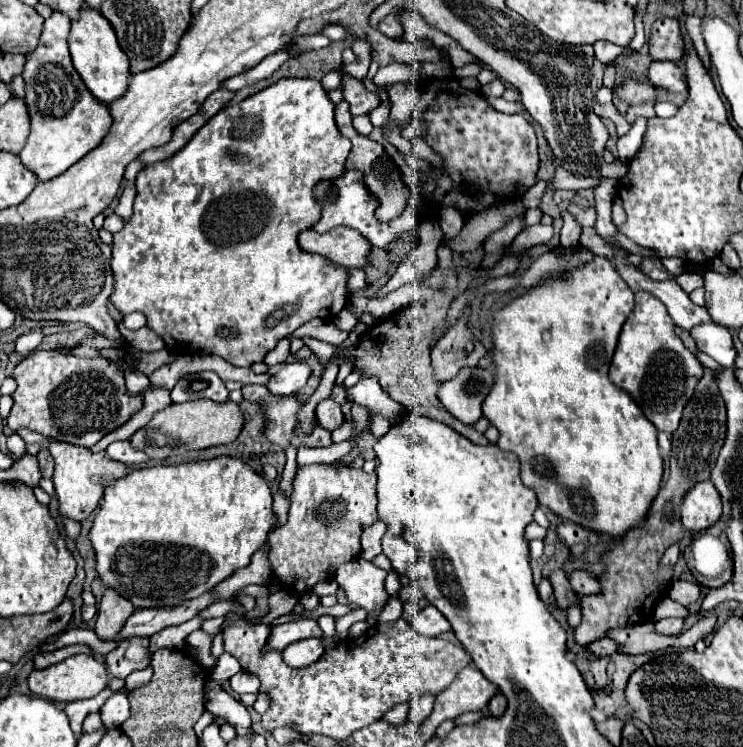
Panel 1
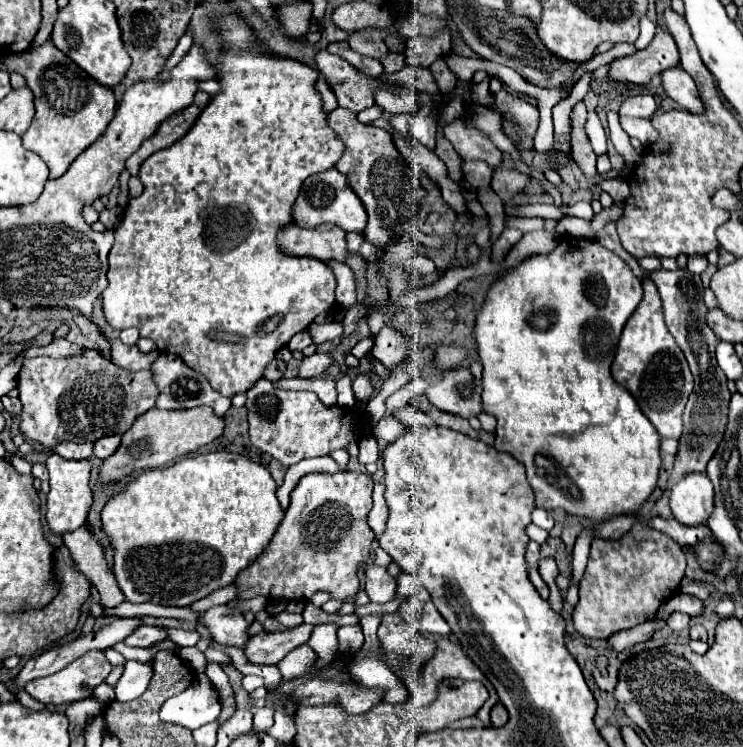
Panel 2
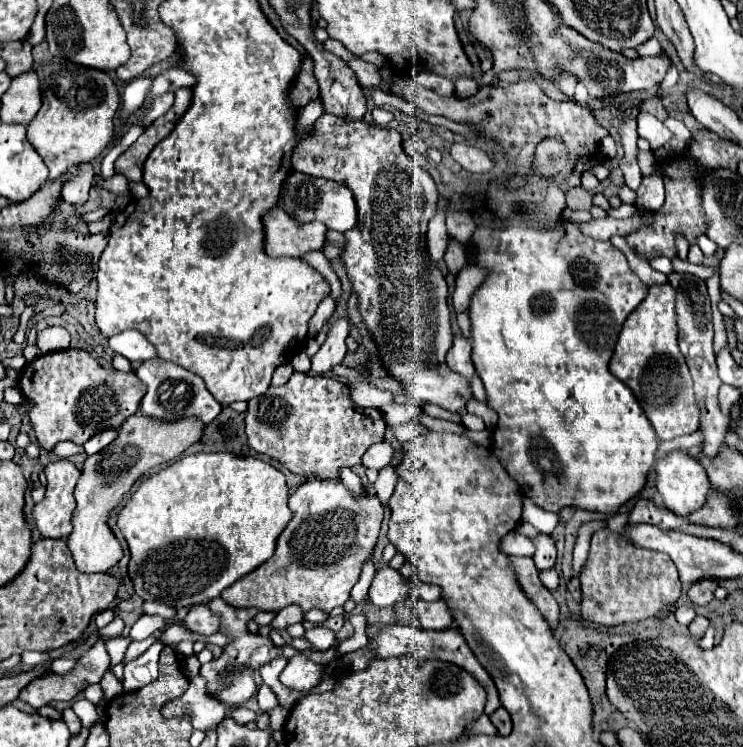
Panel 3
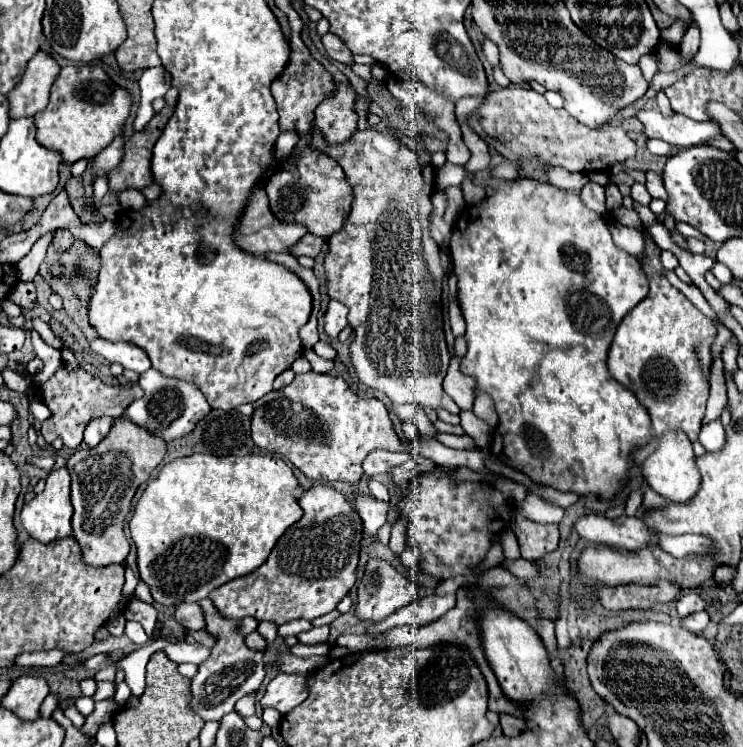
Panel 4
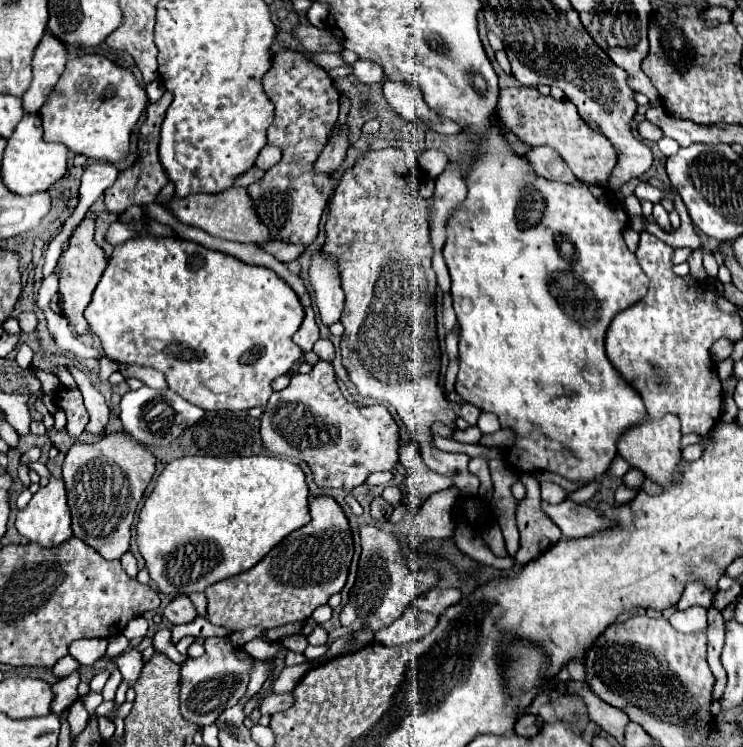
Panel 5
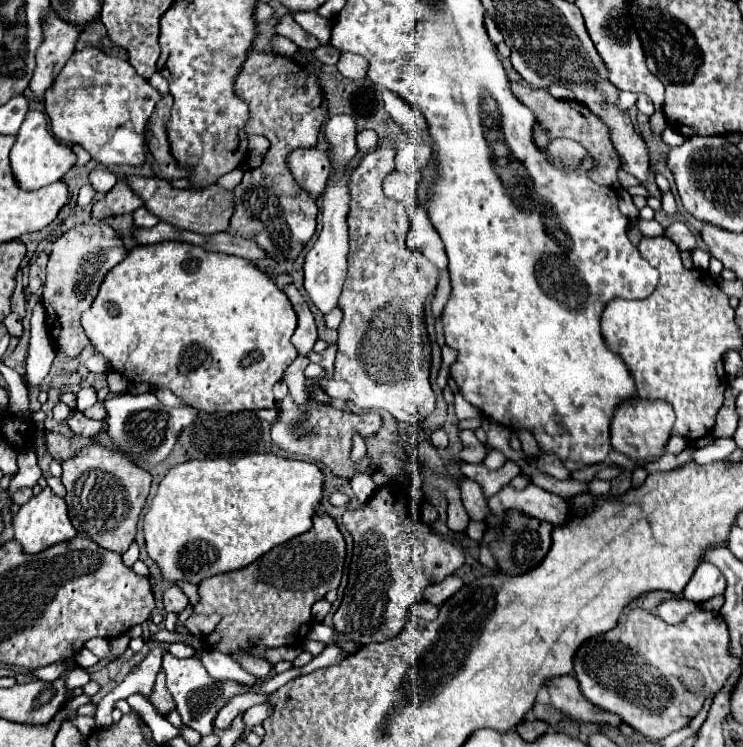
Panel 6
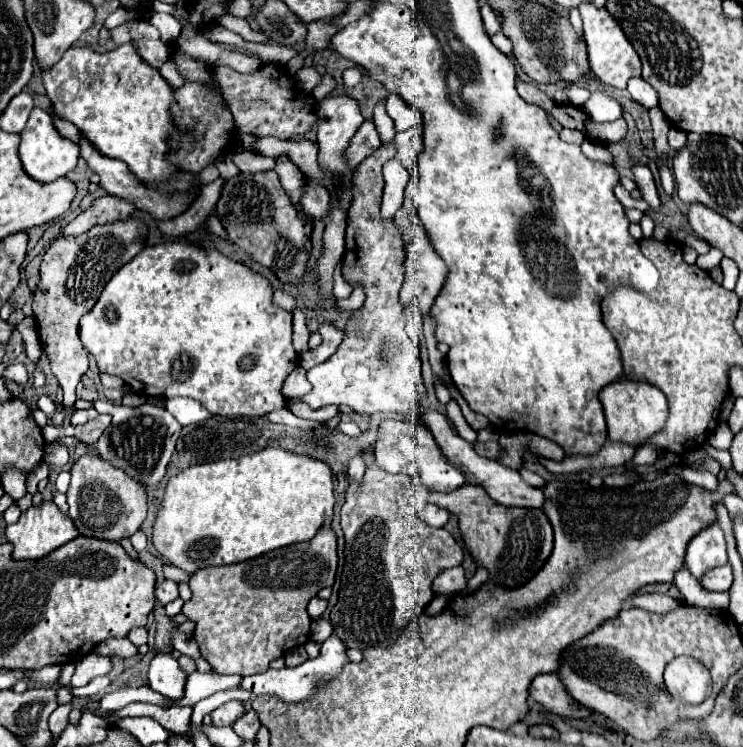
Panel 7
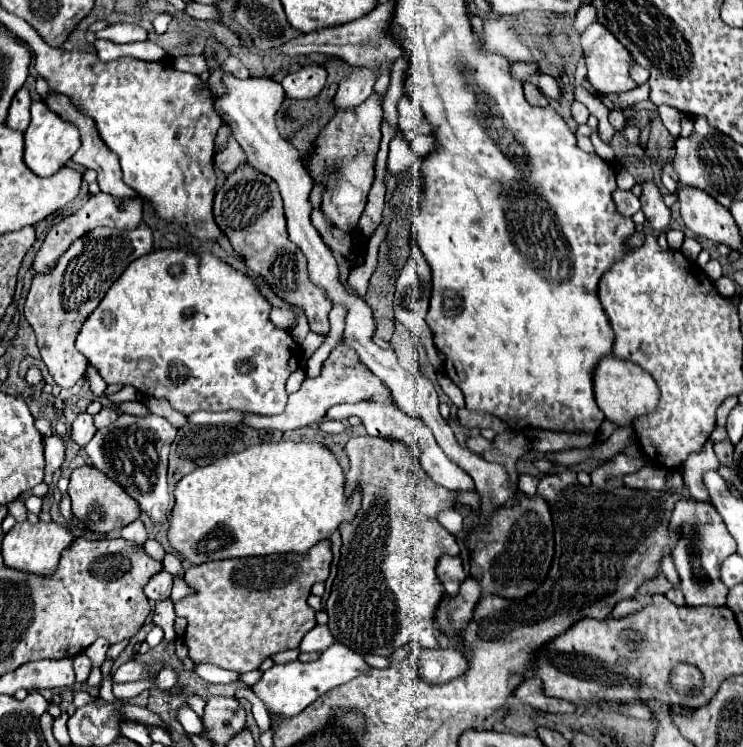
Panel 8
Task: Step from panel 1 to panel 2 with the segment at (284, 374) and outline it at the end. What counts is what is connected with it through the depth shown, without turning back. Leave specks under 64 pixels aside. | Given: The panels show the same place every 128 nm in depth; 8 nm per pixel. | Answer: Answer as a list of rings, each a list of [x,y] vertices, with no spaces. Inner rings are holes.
[[[316,352],[298,364],[298,374],[300,378],[314,378],[314,376],[320,376],[332,364],[334,364],[332,352]]]

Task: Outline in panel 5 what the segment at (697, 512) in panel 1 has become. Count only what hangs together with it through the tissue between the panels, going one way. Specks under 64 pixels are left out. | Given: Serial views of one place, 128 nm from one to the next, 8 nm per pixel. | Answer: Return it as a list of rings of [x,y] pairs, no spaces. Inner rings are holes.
[[[672,414],[660,418],[660,420],[650,420],[646,418],[642,424],[636,424],[628,428],[620,440],[618,440],[618,454],[634,468],[642,470],[648,478],[656,480],[658,484],[666,484],[676,476],[676,466],[680,464],[680,420]]]

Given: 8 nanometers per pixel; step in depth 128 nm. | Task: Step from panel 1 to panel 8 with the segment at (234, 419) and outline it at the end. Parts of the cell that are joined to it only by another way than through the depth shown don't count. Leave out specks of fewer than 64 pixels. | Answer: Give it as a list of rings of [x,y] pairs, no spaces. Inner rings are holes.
[[[82,466],[72,472],[68,494],[72,498],[74,516],[80,516],[82,520],[90,524],[90,528],[98,532],[110,532],[116,528],[124,528],[126,524],[130,524],[132,520],[140,516],[140,508],[136,500],[132,500],[114,480],[110,480],[108,476],[104,476],[100,470],[92,466]]]

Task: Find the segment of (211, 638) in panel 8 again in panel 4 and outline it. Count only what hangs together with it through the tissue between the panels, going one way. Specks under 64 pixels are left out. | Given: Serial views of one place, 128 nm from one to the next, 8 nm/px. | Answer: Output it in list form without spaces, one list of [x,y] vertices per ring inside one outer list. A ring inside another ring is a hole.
[[[314,486],[298,500],[304,516],[284,532],[268,560],[244,578],[234,578],[210,592],[210,600],[220,616],[228,620],[252,616],[258,622],[268,620],[278,626],[294,618],[314,620],[334,610],[342,596],[354,586],[362,538],[358,512],[352,510],[350,502],[332,486]]]

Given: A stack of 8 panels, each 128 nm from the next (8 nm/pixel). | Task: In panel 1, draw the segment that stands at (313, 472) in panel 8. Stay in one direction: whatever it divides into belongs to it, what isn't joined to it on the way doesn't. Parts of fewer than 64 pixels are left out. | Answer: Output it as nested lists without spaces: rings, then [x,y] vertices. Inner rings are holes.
[[[216,456],[202,462],[134,470],[106,486],[90,530],[98,578],[128,598],[134,608],[182,604],[210,592],[236,570],[248,566],[252,554],[266,544],[266,536],[276,526],[276,520],[266,480],[238,458]]]

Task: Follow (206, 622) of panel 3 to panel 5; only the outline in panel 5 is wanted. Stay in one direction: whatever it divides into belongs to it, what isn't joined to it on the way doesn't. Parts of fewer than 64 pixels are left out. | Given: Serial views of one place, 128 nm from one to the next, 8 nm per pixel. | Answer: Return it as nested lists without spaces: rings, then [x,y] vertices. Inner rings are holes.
[[[176,596],[172,602],[168,602],[168,606],[162,610],[164,618],[168,618],[170,624],[184,624],[184,622],[192,622],[196,618],[196,610],[194,604],[190,602],[188,596]]]

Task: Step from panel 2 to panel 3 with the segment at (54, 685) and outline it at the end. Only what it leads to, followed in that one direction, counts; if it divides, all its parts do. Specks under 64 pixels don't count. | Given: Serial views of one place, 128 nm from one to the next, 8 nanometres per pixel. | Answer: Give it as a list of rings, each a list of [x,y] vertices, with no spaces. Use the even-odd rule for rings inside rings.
[[[98,642],[80,658],[80,662],[74,666],[72,672],[64,676],[58,676],[52,672],[38,676],[20,692],[18,698],[30,704],[32,708],[42,708],[54,700],[72,700],[88,684],[100,682],[108,666],[110,666],[108,652],[104,644]]]

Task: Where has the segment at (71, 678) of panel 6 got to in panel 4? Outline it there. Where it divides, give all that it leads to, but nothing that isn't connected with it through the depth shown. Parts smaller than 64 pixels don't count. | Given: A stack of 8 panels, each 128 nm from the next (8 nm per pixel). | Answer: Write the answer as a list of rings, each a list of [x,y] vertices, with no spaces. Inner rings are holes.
[[[48,694],[46,700],[42,702],[40,714],[42,714],[44,718],[52,718],[52,712],[58,708],[58,702],[60,702],[60,696],[58,696],[58,694]]]

